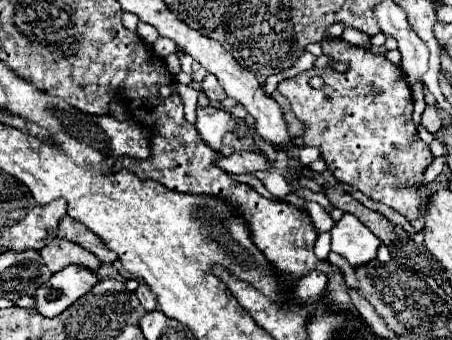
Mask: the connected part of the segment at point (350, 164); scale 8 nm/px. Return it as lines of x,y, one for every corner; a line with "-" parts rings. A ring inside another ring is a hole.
324,37
320,41
322,51
326,57
332,61
344,61
350,65
348,73
338,73
332,67
324,69
310,69
304,71
292,79
286,79
278,85
280,93
290,101
294,115
304,123
304,145
314,145
320,149
322,159
326,161
328,169
332,175
342,181
352,185
354,189
362,191
374,201
380,201
398,213
402,213
408,221
414,221
420,217
420,203
422,195
420,189
424,187
422,183
422,173
424,169
432,163
432,153
426,143
416,139
416,125
412,121
412,93
408,89
408,83
402,77
402,69
394,63
390,63
384,55
370,53
362,47
356,47
344,39
336,37
-
310,77
326,77
326,85
322,89
312,89
308,85
-
372,87
378,87
382,93
376,95

